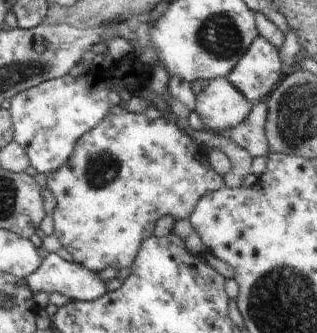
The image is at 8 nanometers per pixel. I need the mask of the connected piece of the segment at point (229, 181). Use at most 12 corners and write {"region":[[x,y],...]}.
{"region":[[185,119],[173,121],[193,141],[228,155],[230,188],[242,187],[255,157],[231,138],[209,130],[195,131]]}

